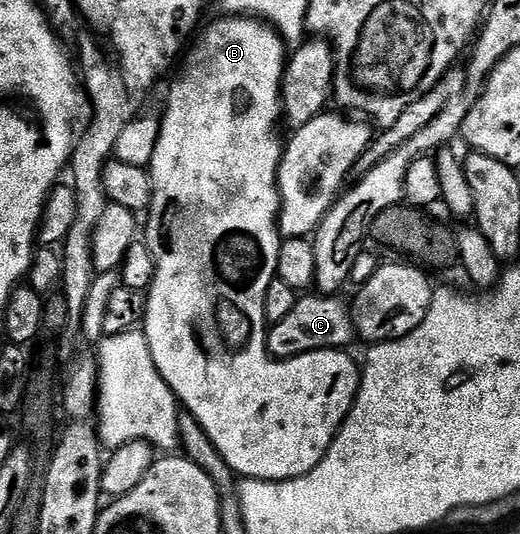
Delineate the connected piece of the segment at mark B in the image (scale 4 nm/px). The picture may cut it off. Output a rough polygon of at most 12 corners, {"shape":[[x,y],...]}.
{"shape":[[194,35],[141,329],[243,478],[305,476],[361,370],[272,360],[285,42]]}

